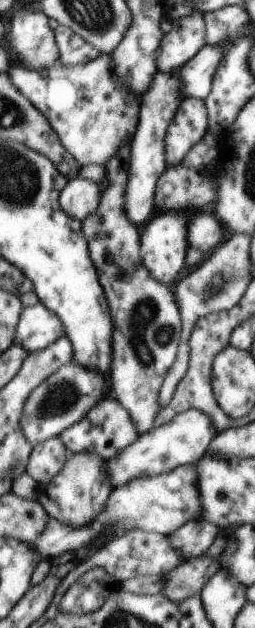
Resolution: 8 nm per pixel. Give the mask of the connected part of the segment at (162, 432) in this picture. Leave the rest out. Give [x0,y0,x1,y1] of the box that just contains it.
[104,410,216,489]

